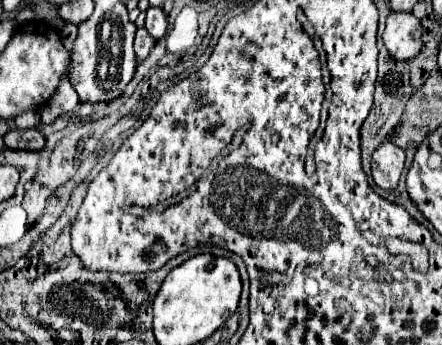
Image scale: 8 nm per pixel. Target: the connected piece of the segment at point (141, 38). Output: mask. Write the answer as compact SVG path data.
M138 29L138 31L136 31L134 49L136 49L136 57L138 57L138 61L144 61L144 59L148 57L150 49L154 47L154 43L156 43L156 41L148 35L148 31L146 31L146 29Z

